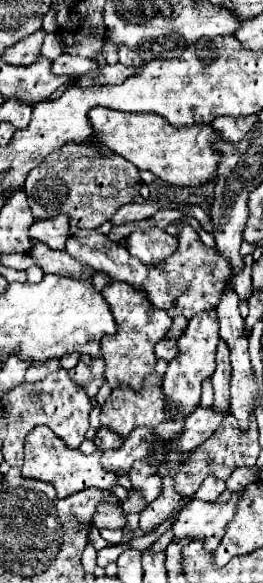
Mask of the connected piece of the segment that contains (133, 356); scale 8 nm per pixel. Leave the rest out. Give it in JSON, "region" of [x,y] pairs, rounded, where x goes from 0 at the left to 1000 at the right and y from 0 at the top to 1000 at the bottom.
{"region":[[[441,480],[418,484],[388,497],[388,508],[411,518],[411,525],[426,528],[433,549],[449,556],[433,576],[388,580],[388,614],[403,621],[403,635],[395,635],[403,652],[411,652],[418,666],[449,666],[449,662],[479,659],[510,669],[532,669],[548,659],[548,648],[593,628],[586,593],[624,580],[624,573],[654,559],[654,545],[624,532],[570,521],[517,494],[502,494],[494,487],[471,487],[471,484],[441,484]]]}

